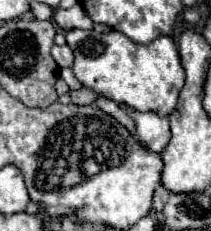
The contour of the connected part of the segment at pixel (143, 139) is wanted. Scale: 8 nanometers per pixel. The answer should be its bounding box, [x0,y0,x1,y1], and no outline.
[119,105,169,153]

